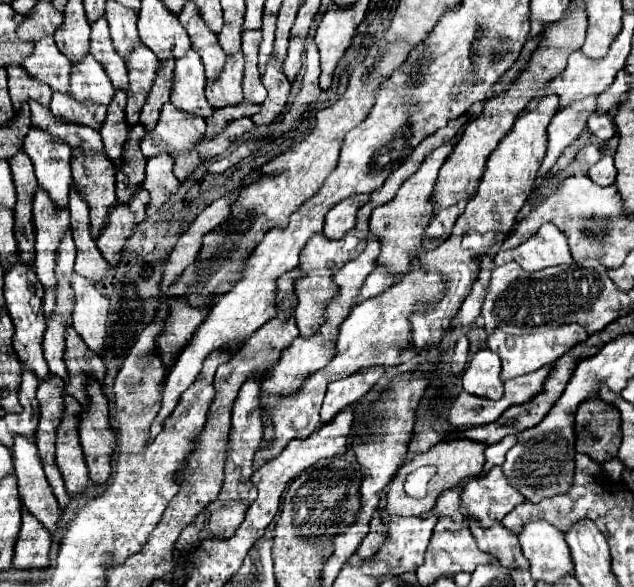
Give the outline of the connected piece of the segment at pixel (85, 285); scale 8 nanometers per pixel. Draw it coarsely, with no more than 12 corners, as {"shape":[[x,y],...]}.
{"shape":[[72,273],[72,327],[96,353],[106,337],[108,299]]}

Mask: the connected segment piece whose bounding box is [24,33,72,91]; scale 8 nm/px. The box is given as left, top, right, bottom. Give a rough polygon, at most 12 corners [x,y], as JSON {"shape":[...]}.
{"shape":[[46,33],[24,59],[26,71],[68,91],[70,59]]}

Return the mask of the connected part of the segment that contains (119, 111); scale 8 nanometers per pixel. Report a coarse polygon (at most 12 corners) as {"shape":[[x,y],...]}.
{"shape":[[116,89],[100,127],[114,165],[126,141],[126,91]]}

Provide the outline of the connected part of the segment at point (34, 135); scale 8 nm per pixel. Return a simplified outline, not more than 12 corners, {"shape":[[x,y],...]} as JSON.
{"shape":[[34,125],[22,147],[40,187],[66,205],[70,147]]}

